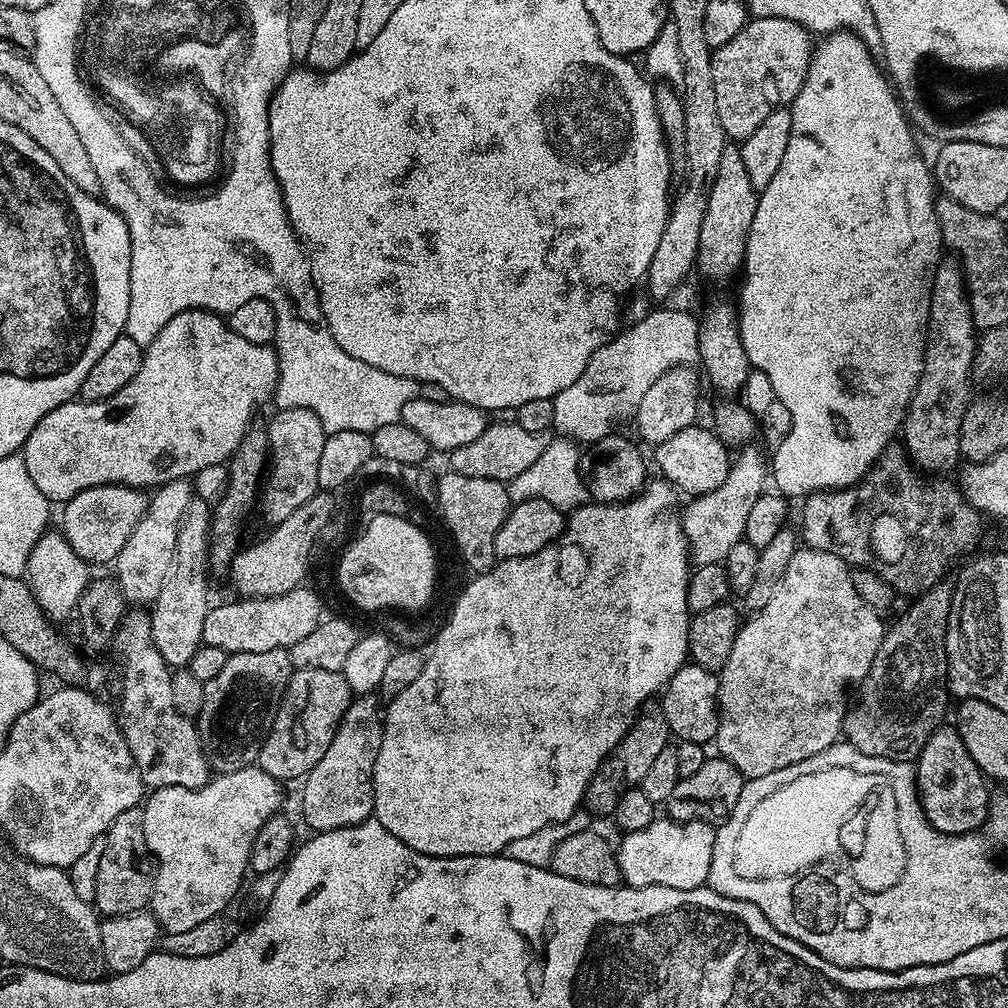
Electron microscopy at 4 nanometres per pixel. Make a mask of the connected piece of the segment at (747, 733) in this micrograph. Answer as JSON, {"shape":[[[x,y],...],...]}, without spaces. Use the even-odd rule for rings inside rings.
{"shape":[[[803,546],[797,547],[796,553],[790,558],[778,586],[770,594],[770,602],[762,606],[758,611],[751,613],[736,629],[734,646],[730,646],[730,656],[726,658],[724,665],[720,667],[718,673],[718,683],[716,686],[716,707],[718,709],[718,730],[714,741],[714,748],[717,748],[719,755],[723,759],[729,760],[736,767],[741,776],[748,780],[762,778],[766,774],[775,772],[787,772],[795,769],[795,764],[800,764],[803,760],[815,761],[817,757],[825,755],[828,748],[842,736],[844,727],[844,713],[846,711],[846,700],[844,704],[844,691],[848,684],[855,685],[863,680],[870,670],[874,658],[878,654],[878,646],[882,646],[886,624],[883,624],[881,613],[875,612],[863,598],[854,590],[852,575],[849,565],[845,564],[842,558],[838,558],[829,552],[814,550]]]}

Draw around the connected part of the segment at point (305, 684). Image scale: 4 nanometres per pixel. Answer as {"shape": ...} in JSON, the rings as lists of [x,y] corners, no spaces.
{"shape":[[[297,668],[283,685],[284,697],[280,705],[275,705],[274,715],[270,720],[270,727],[267,729],[264,742],[260,746],[258,766],[266,774],[270,774],[276,780],[287,782],[287,780],[299,781],[307,776],[308,772],[316,765],[318,758],[326,754],[326,746],[334,738],[342,718],[346,714],[350,703],[348,683],[345,682],[340,672],[330,670],[310,670],[309,668]]]}

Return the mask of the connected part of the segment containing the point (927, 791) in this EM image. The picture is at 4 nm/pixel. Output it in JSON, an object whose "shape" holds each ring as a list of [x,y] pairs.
{"shape":[[[955,727],[936,728],[934,734],[930,734],[926,746],[922,746],[914,761],[914,767],[914,783],[920,798],[920,807],[935,832],[960,836],[964,832],[983,829],[988,818],[990,784],[974,758],[970,758],[970,750],[966,750],[966,742],[962,742]]]}

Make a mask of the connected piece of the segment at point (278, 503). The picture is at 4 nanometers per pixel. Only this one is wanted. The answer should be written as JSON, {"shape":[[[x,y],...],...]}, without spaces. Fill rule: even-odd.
{"shape":[[[282,408],[273,411],[272,421],[266,431],[266,448],[270,453],[270,467],[258,496],[258,512],[269,520],[269,525],[281,524],[298,506],[310,502],[317,492],[318,462],[322,459],[322,446],[329,433],[325,432],[318,414],[305,408]]]}

